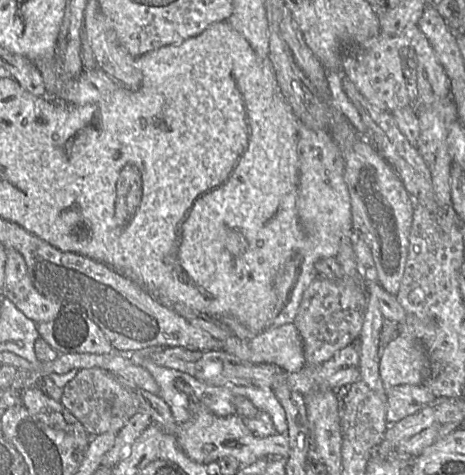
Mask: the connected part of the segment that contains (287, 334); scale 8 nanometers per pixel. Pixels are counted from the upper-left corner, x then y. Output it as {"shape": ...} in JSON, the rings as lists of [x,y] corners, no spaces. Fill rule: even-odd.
{"shape":[[[293,323],[266,329],[252,339],[231,335],[221,345],[237,358],[272,364],[287,373],[297,372],[307,365],[304,342]]]}

